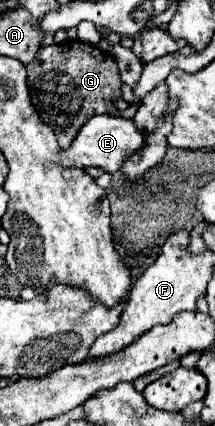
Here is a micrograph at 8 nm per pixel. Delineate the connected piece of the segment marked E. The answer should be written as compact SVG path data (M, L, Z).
M92 116L86 126L80 130L80 134L74 138L72 146L68 150L60 150L60 162L64 166L76 166L76 168L88 168L98 166L106 172L116 172L122 168L124 160L132 154L140 152L144 148L146 140L142 132L136 128L134 120L122 118L122 116Z

